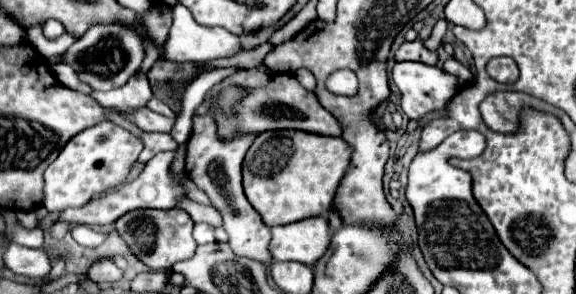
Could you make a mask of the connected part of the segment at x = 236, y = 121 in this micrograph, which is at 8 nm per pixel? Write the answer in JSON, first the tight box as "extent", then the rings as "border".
{"extent":[217,74,341,138],"border":[[[275,74],[269,86],[265,88],[249,88],[247,96],[241,104],[237,104],[237,116],[235,118],[223,118],[217,114],[217,120],[221,124],[221,136],[229,138],[235,128],[245,132],[263,132],[263,130],[281,130],[281,128],[299,128],[305,132],[315,132],[323,136],[341,136],[341,124],[339,120],[329,114],[317,100],[317,96],[309,90],[305,90],[293,74]]]}

